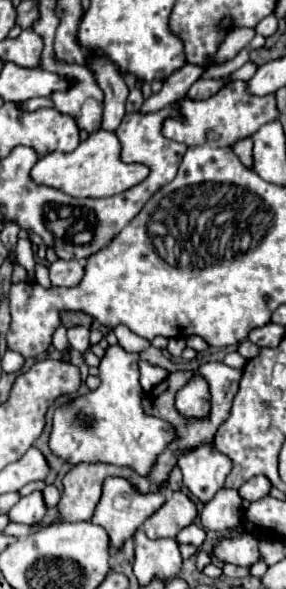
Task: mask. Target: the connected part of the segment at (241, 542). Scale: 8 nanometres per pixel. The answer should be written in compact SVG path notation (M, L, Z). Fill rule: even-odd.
M245 533L233 539L219 539L215 545L215 557L237 567L253 567L259 561L259 549L253 543L253 535Z

